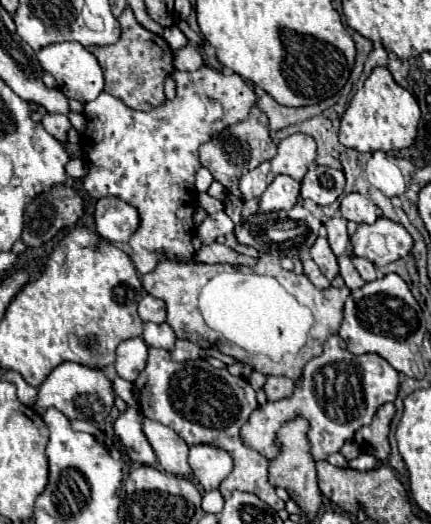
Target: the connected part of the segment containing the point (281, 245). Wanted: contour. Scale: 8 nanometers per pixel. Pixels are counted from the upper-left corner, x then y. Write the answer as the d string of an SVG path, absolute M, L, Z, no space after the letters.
M235 195L227 197L227 201L225 201L225 213L235 223L235 237L237 237L237 241L243 243L243 245L255 247L259 253L271 253L271 255L291 257L293 259L293 257L299 257L299 253L303 249L309 249L315 243L315 239L319 237L321 221L317 217L313 217L303 205L295 205L289 211L277 211L273 215L253 215L243 225L239 223L241 207L243 207L241 199L237 199Z

